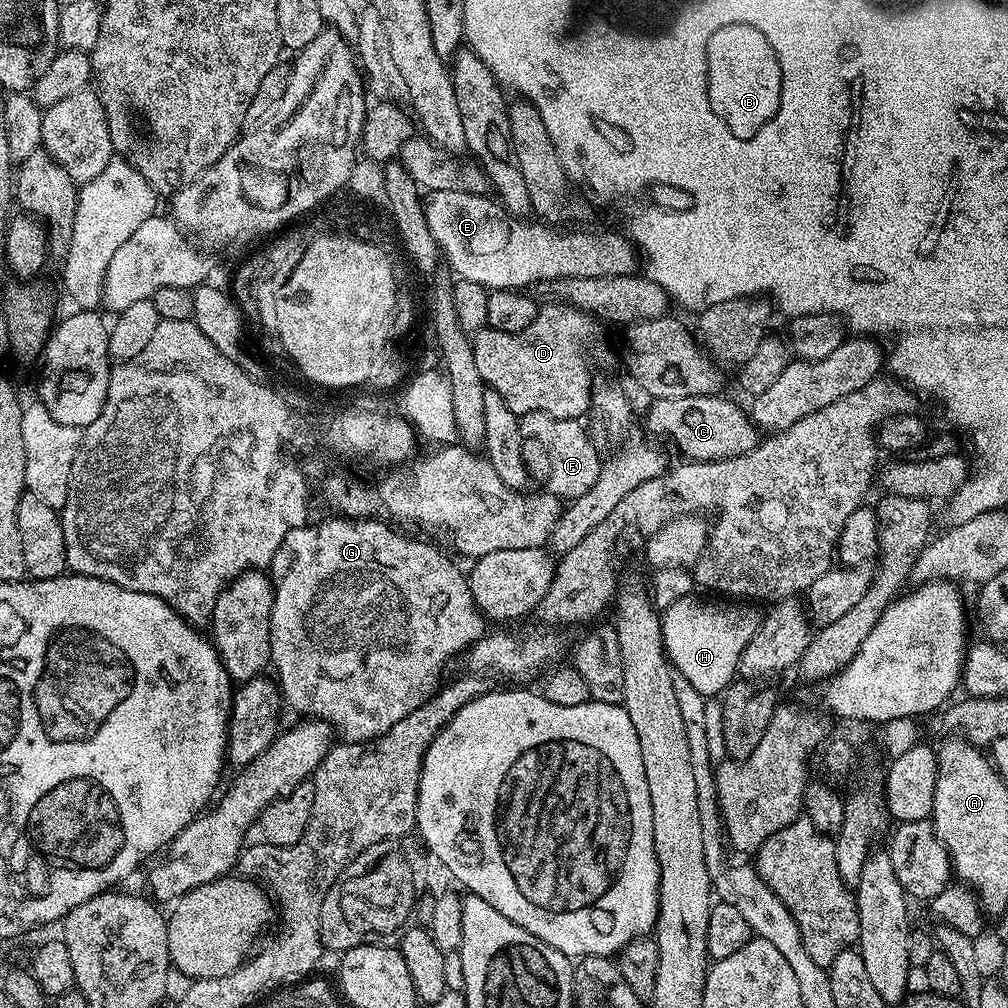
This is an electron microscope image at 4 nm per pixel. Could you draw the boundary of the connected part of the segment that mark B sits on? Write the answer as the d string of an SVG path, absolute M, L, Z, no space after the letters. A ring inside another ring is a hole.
M738 23L712 26L708 32L708 40L700 56L706 73L706 103L708 112L715 116L728 135L749 140L756 134L764 133L777 117L782 94L782 66L778 66L778 56L774 54L771 42L768 35L747 32Z

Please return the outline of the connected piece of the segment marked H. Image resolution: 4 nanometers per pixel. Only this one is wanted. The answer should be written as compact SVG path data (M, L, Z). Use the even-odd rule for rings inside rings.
M689 594L675 600L663 611L664 649L675 671L690 682L705 698L712 698L723 691L737 677L737 664L746 643L757 632L762 619L754 606L736 602L710 602Z

